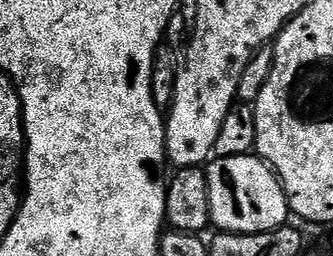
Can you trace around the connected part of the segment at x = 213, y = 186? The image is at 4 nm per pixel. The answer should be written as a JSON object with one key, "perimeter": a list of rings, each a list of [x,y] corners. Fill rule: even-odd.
{"perimeter":[[[256,155],[216,157],[206,165],[211,224],[225,233],[265,233],[289,224],[288,197],[271,165]]]}

